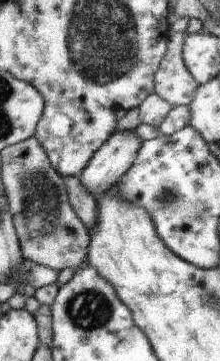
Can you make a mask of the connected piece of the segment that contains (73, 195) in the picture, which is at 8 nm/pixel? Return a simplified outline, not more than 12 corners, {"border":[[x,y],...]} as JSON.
{"border":[[78,175],[64,178],[70,206],[89,231],[98,220],[95,197]]}

